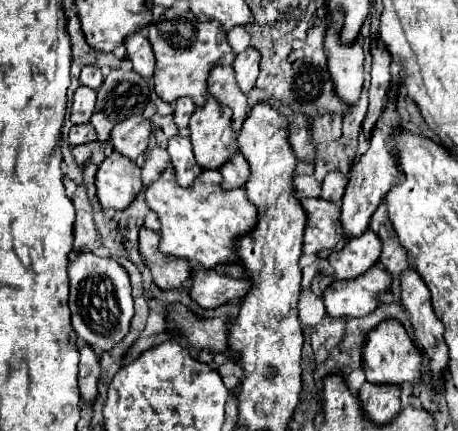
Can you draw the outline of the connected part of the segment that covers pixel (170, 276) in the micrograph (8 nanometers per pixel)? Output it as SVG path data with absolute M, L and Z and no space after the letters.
M141 228L139 230L139 254L147 268L153 274L153 282L161 290L181 288L183 282L191 276L191 266L187 260L165 256L157 250L157 232Z

